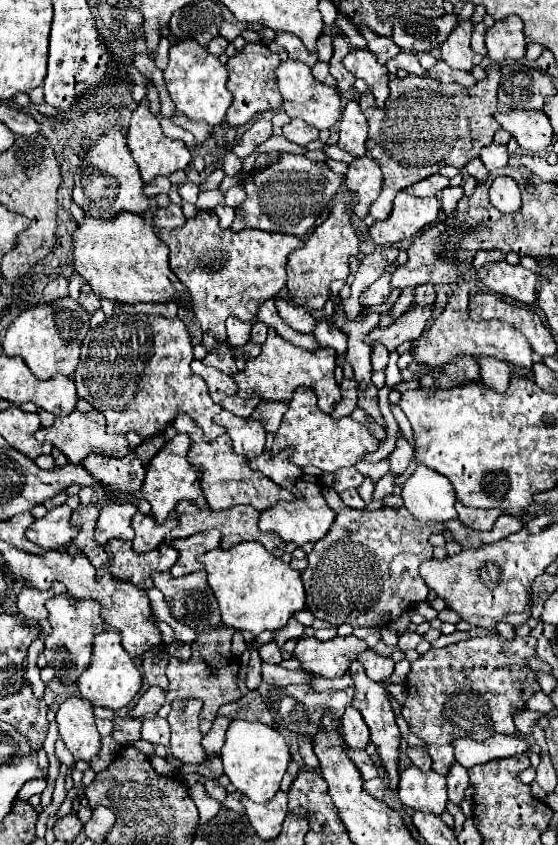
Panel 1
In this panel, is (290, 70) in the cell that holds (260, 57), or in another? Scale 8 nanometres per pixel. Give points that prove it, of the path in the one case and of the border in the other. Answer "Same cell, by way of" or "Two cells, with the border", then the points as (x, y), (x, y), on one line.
Two cells, with the border (280, 62), (280, 65), (275, 69), (275, 77), (276, 84), (278, 84), (278, 88), (280, 91), (280, 96), (282, 96), (282, 109)

